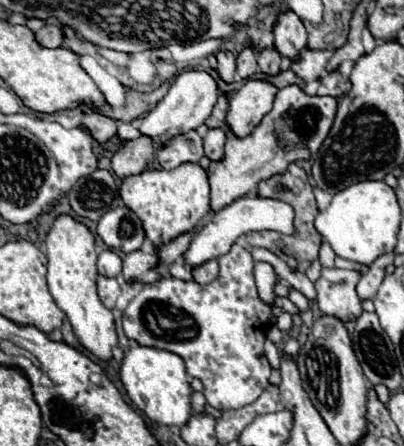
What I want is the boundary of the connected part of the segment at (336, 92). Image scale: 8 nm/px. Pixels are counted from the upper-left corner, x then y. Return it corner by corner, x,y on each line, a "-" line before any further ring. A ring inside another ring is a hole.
338,70
326,74
320,82
320,88
318,88
318,94
326,94
326,96
344,96
348,90
352,88
350,80
346,80

